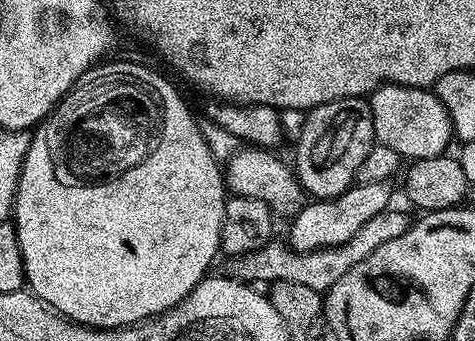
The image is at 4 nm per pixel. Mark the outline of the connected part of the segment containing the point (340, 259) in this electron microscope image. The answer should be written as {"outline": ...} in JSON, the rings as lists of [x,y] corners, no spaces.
{"outline":[[[386,209],[380,211],[375,217],[371,217],[371,221],[367,221],[367,225],[363,225],[363,229],[359,229],[359,233],[355,233],[355,237],[351,237],[349,241],[338,247],[324,247],[318,251],[295,251],[285,241],[281,241],[281,243],[267,242],[261,248],[242,255],[236,260],[236,278],[242,281],[252,281],[257,285],[262,285],[261,283],[269,285],[274,280],[281,280],[307,285],[308,288],[320,293],[329,291],[331,285],[335,285],[335,281],[339,281],[339,277],[343,277],[343,273],[347,273],[347,269],[355,269],[355,265],[359,265],[359,261],[363,261],[363,257],[375,253],[375,249],[379,249],[379,245],[383,245],[383,241],[403,237],[403,233],[409,230],[410,216],[407,217],[403,212],[393,210]]]}

